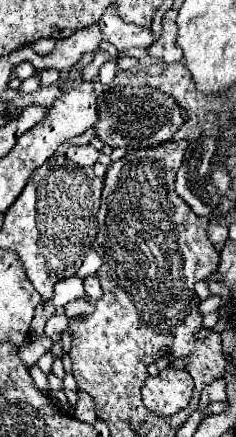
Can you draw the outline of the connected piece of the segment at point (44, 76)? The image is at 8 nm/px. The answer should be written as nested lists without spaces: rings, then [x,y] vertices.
[[[35,69],[35,73],[39,75],[39,87],[47,87],[59,81],[59,71],[57,69]]]

